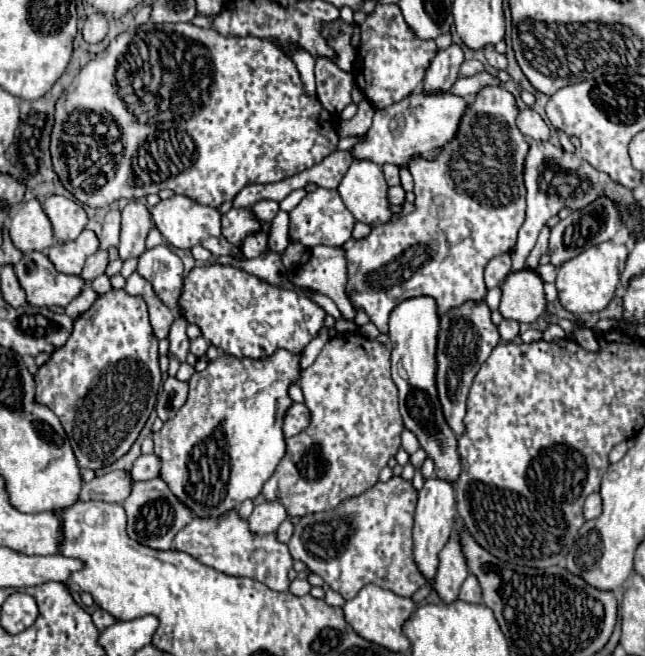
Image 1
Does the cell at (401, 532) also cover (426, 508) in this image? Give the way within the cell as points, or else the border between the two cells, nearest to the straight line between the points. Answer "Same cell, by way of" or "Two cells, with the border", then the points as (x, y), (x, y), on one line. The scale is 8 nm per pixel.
Two cells, with the border (418, 492), (412, 532), (412, 554), (417, 569), (428, 582)

